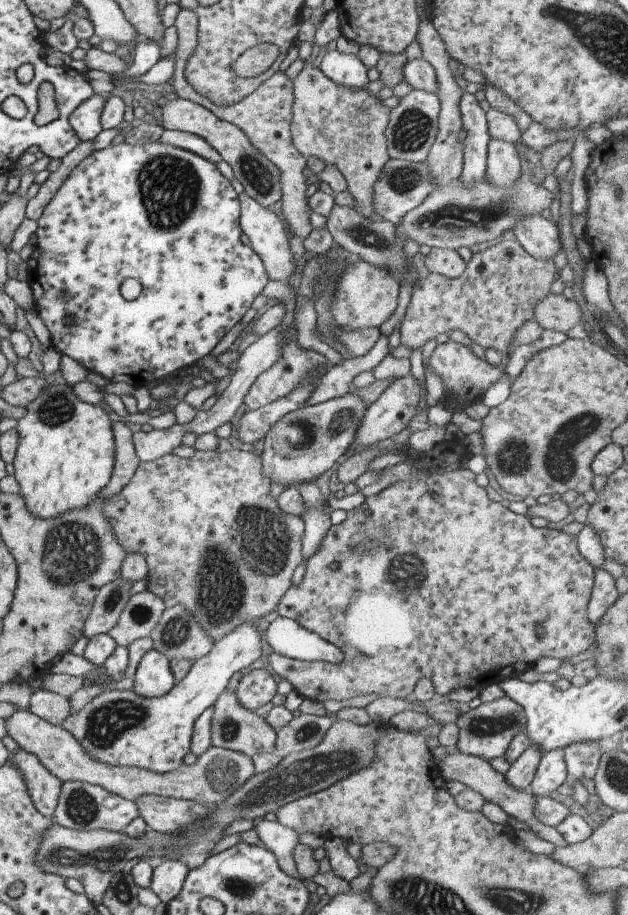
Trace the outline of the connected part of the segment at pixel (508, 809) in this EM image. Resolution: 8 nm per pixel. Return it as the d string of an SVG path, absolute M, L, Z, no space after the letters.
M447 750L447 756L437 768L443 778L460 782L474 792L480 793L486 802L497 805L508 817L522 823L533 835L553 844L554 847L563 847L566 844L554 827L543 825L534 818L535 800L531 791L525 792L510 786L504 780L504 776L496 772L484 759L463 755L456 750Z

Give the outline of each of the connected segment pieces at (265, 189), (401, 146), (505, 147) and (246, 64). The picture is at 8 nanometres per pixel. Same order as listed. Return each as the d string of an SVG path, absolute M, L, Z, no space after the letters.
M177 96L163 104L160 115L161 125L164 129L197 135L217 151L222 161L227 163L233 170L233 177L241 183L246 196L255 200L260 206L277 209L282 192L280 190L281 172L249 143L245 134L237 126L220 120L215 113L208 109Z
M413 89L407 96L403 96L399 104L390 110L384 131L390 158L409 163L425 161L438 130L439 112L440 103L435 93Z
M489 138L486 151L486 182L510 187L519 177L520 161L516 146L508 141Z
M261 43L243 52L233 62L231 68L238 76L255 77L269 68L277 56L275 48Z

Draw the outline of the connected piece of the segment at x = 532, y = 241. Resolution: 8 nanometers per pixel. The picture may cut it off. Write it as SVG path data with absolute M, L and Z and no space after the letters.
M540 214L519 220L511 232L518 244L537 261L553 260L562 248L557 226Z

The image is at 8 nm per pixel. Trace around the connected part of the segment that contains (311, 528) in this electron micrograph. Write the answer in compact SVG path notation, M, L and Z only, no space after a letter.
M313 481L297 483L295 486L303 502L301 520L304 523L304 534L301 542L301 557L307 561L321 547L322 541L331 530L328 503L323 498L321 490Z

